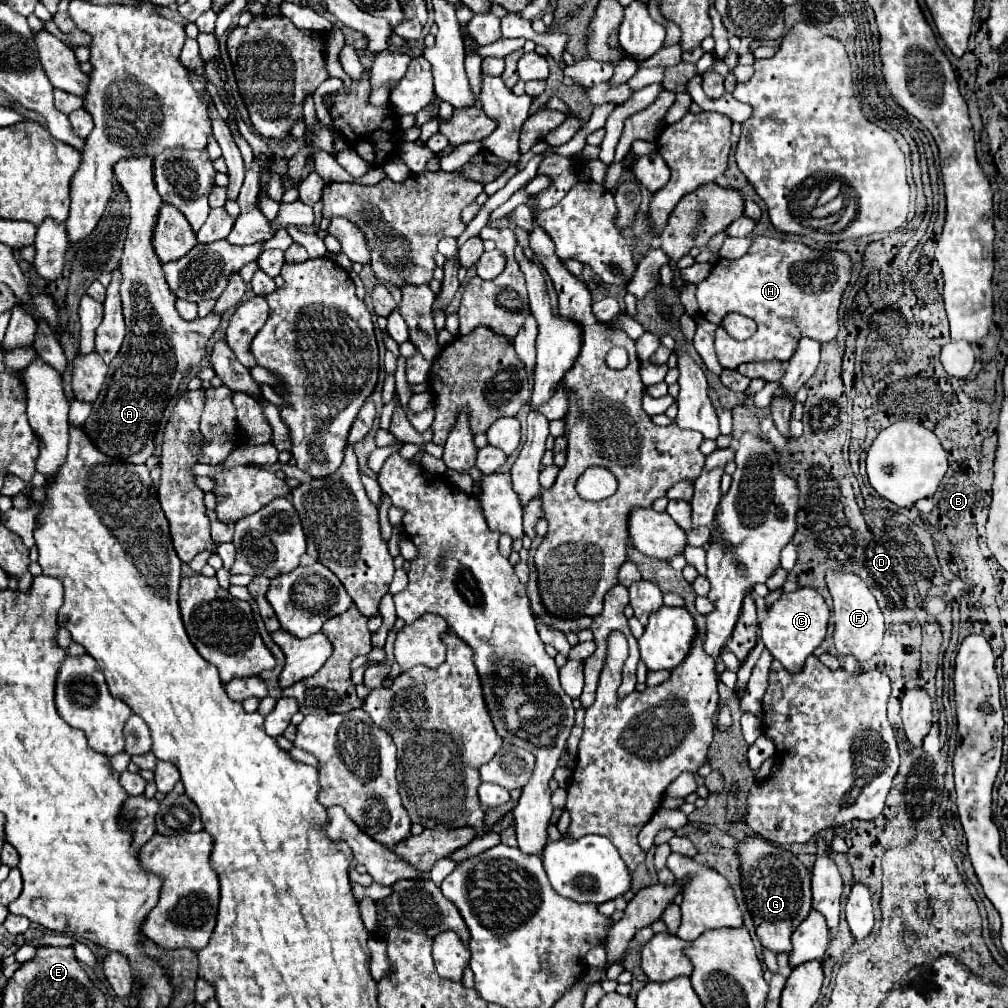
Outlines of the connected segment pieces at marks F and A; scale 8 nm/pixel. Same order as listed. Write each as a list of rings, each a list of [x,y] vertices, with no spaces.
[[[827,571],[825,573],[825,581],[829,587],[829,593],[833,597],[833,619],[835,619],[835,633],[833,633],[833,641],[835,641],[835,649],[841,655],[853,655],[859,661],[867,661],[871,659],[883,641],[883,613],[871,593],[871,589],[865,585],[865,581],[855,575],[855,573],[847,573],[847,571]]]
[[[123,157],[115,163],[113,171],[131,205],[131,223],[127,229],[125,253],[121,257],[119,287],[127,333],[121,351],[109,363],[109,375],[83,429],[101,453],[123,463],[145,463],[145,459],[153,455],[153,439],[163,409],[177,393],[177,387],[185,379],[187,371],[197,367],[203,359],[205,345],[217,329],[221,315],[209,313],[203,319],[197,317],[193,321],[185,321],[175,309],[177,299],[165,281],[161,261],[151,243],[163,203],[153,185],[151,157]]]

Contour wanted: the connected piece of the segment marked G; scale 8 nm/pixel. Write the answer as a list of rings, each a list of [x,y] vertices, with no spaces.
[[[745,837],[737,847],[741,857],[743,893],[747,909],[753,915],[757,937],[765,949],[787,953],[791,949],[791,933],[811,911],[811,873],[799,863],[791,851],[773,847],[763,837]]]

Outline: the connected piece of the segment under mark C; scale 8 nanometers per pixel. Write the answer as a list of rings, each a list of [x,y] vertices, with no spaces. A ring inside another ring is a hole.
[[[801,587],[793,593],[781,593],[767,613],[767,619],[759,623],[761,639],[769,653],[785,665],[791,673],[801,671],[805,659],[821,645],[827,635],[829,625],[829,607],[825,599],[811,587]]]

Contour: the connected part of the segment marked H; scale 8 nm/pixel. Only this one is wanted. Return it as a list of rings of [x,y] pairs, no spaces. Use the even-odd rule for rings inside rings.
[[[755,237],[751,249],[739,259],[719,259],[711,271],[711,275],[697,285],[697,301],[701,315],[717,325],[715,333],[715,351],[719,365],[723,369],[737,369],[747,361],[789,361],[797,351],[797,341],[801,337],[815,339],[819,343],[829,343],[839,333],[839,305],[843,291],[849,283],[853,271],[853,261],[845,251],[833,249],[811,249],[801,241],[783,241],[773,237]],[[729,313],[739,313],[751,317],[757,323],[757,331],[753,337],[745,341],[735,341],[725,327],[721,325],[723,317]]]

